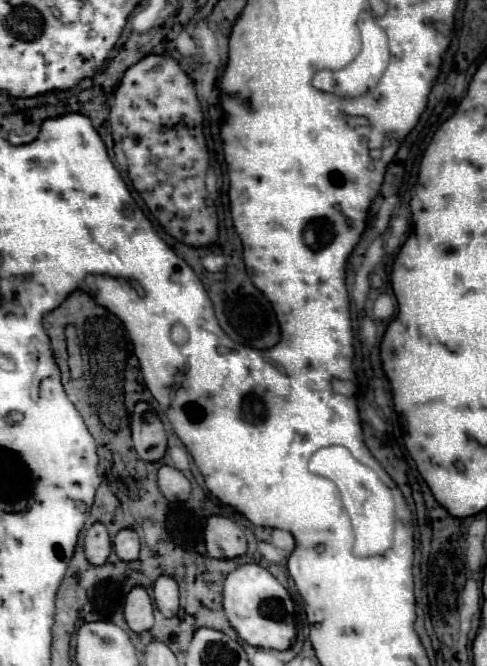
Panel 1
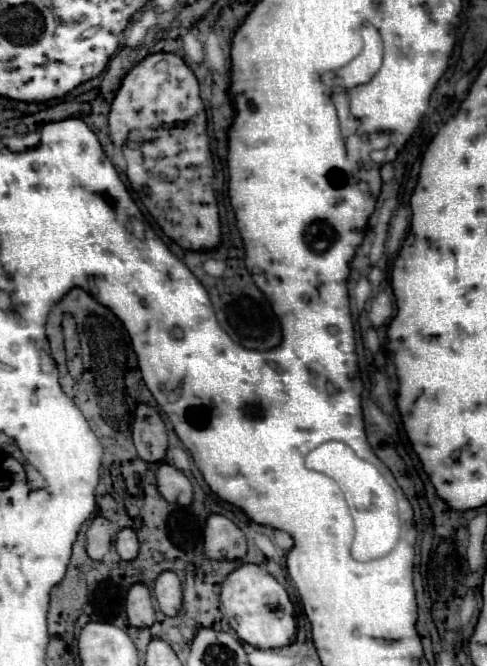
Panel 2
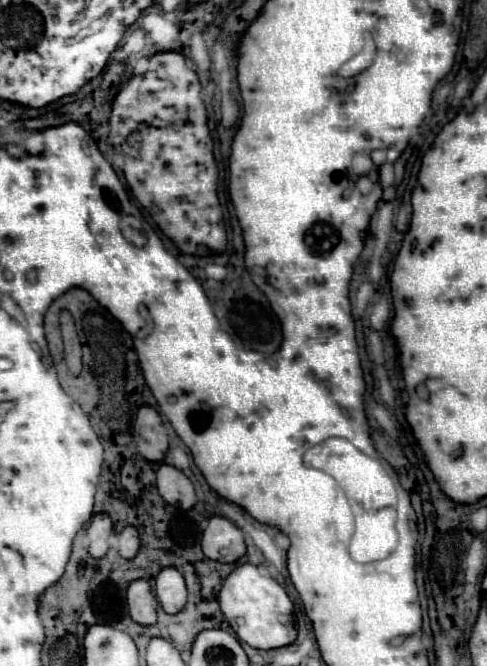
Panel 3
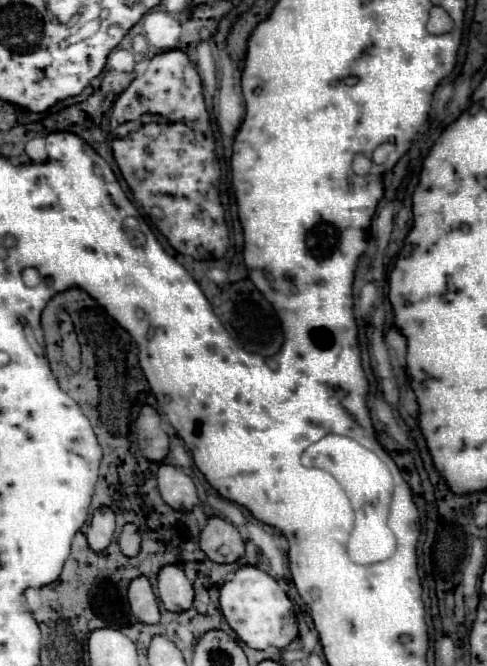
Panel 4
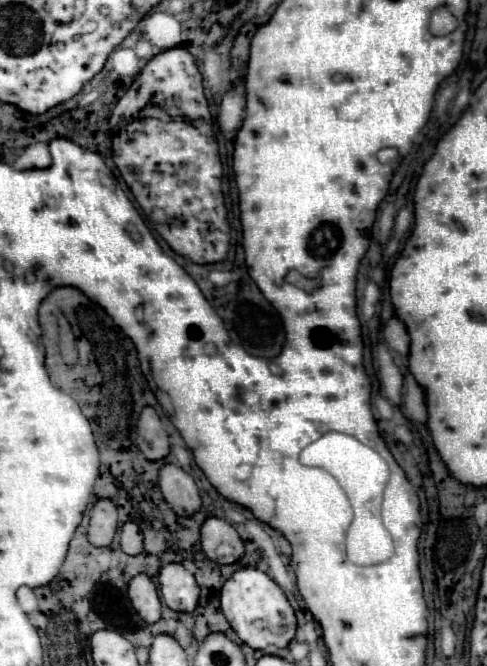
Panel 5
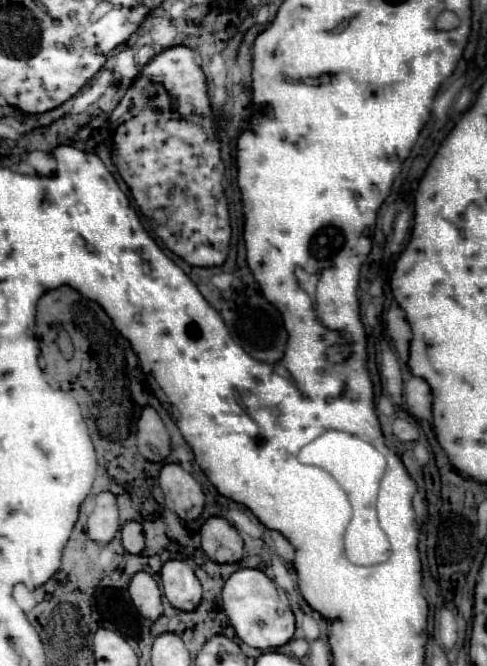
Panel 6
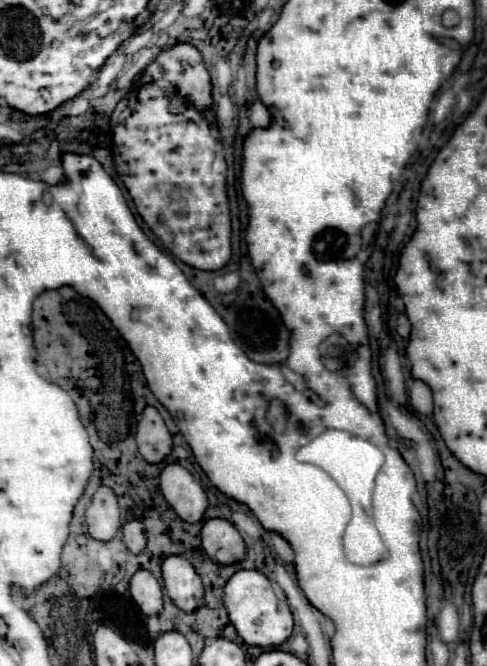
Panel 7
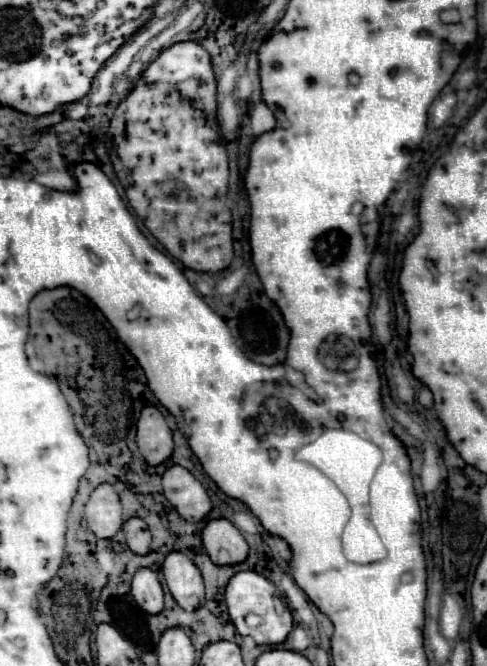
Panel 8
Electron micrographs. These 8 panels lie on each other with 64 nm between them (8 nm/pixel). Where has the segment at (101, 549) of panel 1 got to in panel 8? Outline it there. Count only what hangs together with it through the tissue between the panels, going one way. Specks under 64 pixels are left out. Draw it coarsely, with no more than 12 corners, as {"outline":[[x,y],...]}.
{"outline":[[112,484],[94,488],[86,520],[98,538],[122,528],[122,504]]}

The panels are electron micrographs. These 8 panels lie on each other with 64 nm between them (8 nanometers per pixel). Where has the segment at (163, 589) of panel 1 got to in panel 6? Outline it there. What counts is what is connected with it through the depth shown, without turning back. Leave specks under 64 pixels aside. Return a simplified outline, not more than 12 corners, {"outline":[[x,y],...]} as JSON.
{"outline":[[182,560],[160,572],[164,594],[178,610],[194,610],[202,586]]}

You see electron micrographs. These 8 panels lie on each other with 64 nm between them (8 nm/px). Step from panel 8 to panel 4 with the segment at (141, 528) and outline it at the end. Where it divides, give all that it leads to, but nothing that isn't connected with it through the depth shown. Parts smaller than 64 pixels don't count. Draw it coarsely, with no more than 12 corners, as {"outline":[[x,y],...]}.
{"outline":[[126,524],[118,536],[120,550],[126,556],[140,552],[140,532]]}

